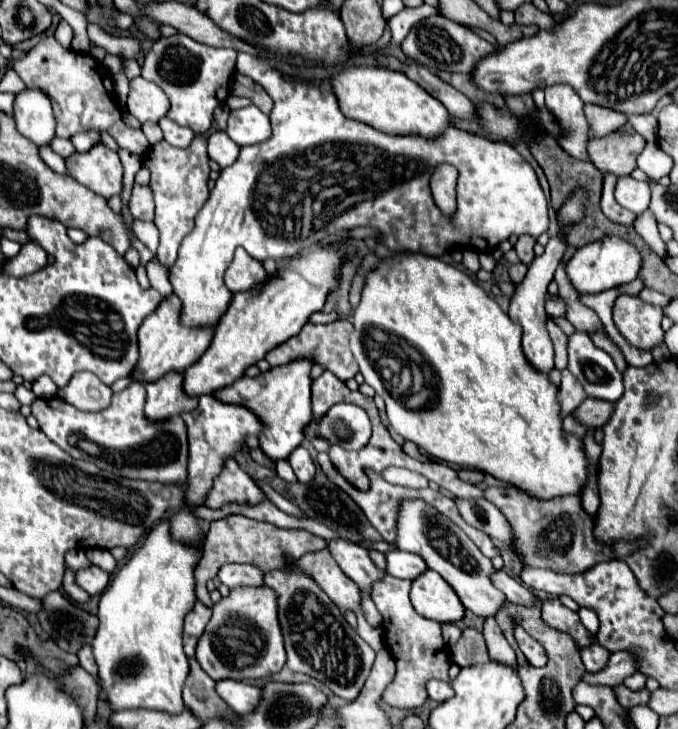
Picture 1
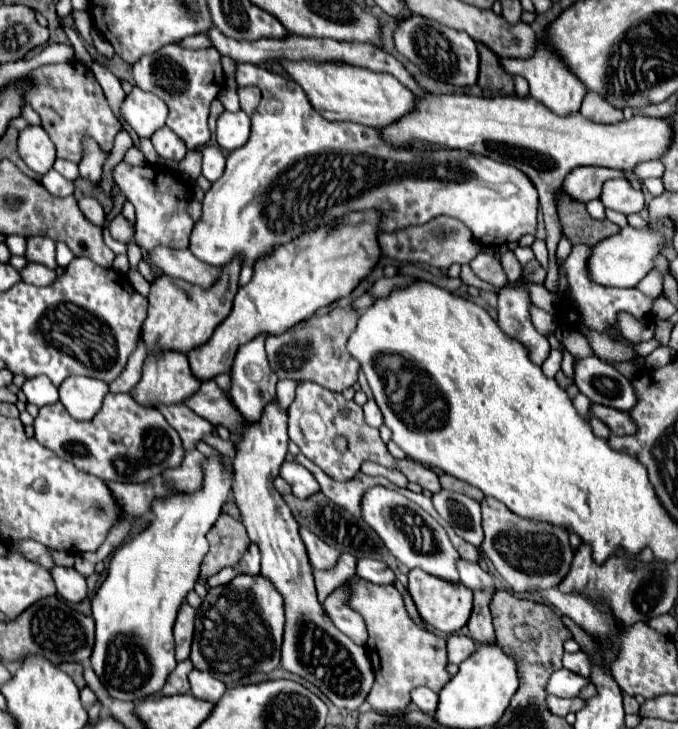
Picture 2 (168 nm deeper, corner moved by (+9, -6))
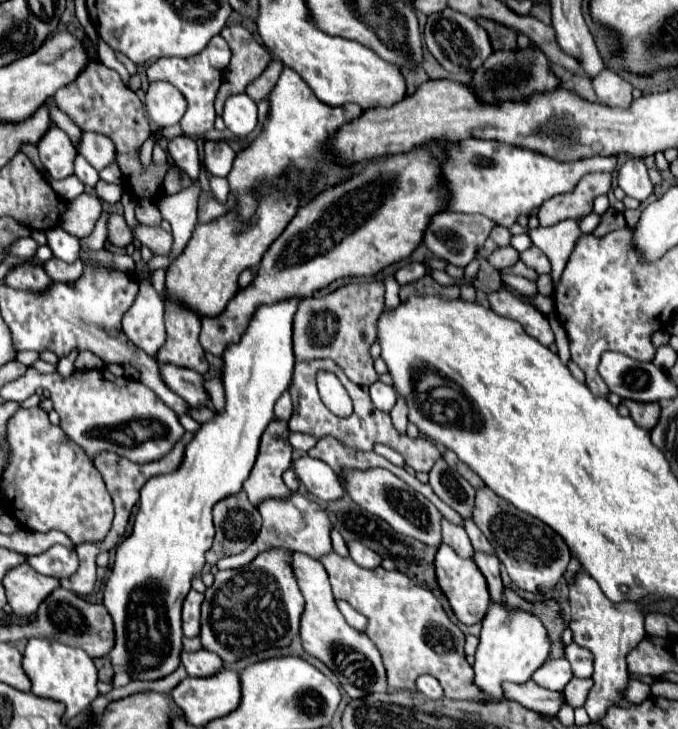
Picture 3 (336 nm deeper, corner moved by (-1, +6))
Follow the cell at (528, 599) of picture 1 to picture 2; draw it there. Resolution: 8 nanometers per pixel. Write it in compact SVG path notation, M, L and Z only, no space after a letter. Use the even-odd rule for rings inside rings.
M459 558L457 560L457 570L459 570L459 580L471 588L471 590L479 590L479 588L493 588L493 578L479 568L479 564L469 564L469 560Z

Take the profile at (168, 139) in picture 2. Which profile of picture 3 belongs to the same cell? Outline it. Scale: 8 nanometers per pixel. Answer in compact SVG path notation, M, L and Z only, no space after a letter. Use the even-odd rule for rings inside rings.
M173 136L169 140L169 156L189 178L199 178L201 164L197 156L197 144L189 136Z

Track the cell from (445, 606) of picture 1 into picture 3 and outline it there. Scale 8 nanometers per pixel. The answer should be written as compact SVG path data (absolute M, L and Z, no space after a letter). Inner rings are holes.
M441 544L435 554L435 576L437 576L437 584L439 584L441 592L449 600L451 610L459 622L475 624L485 618L485 612L489 608L489 592L487 592L483 574L479 572L479 568L475 568L473 560L463 560L455 554L455 550L451 546Z

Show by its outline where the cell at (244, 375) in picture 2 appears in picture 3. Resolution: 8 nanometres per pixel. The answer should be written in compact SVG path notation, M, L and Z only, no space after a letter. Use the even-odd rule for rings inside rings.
M291 298L273 306L261 306L261 310L253 314L243 338L237 344L227 346L223 354L221 376L227 400L225 412L217 414L215 420L201 426L201 430L185 448L185 460L175 472L155 476L141 488L139 512L133 522L133 532L117 546L115 564L103 590L103 604L115 624L115 646L109 652L109 658L115 670L125 670L133 680L165 678L181 662L181 604L191 590L191 580L201 574L205 566L205 552L211 548L215 538L213 506L243 488L243 482L249 478L249 472L255 464L261 434L273 420L273 406L291 384L295 364L291 348L291 324L297 302L299 300Z

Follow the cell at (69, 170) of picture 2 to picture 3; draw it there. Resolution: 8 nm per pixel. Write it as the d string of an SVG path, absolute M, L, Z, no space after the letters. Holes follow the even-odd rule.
M77 156L75 158L75 174L79 176L79 180L87 186L95 186L97 180L99 180L99 172L83 158L83 156Z

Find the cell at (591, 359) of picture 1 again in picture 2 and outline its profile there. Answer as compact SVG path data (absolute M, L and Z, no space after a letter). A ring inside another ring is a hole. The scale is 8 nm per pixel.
M591 356L575 362L575 386L591 402L629 412L637 404L633 384L611 364Z

